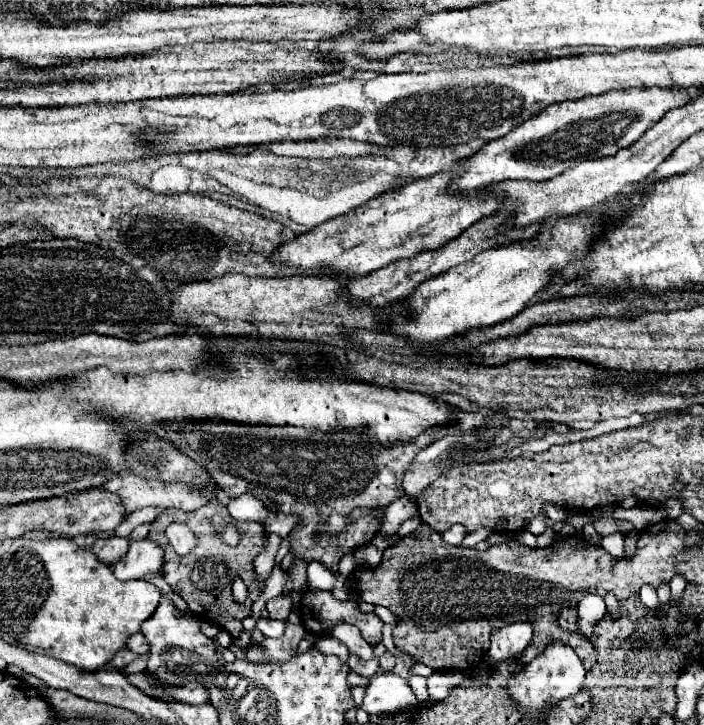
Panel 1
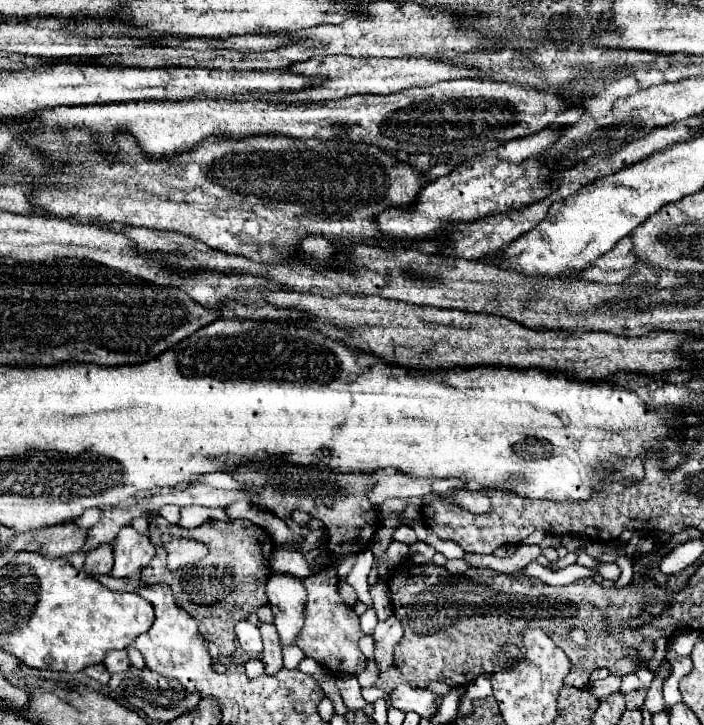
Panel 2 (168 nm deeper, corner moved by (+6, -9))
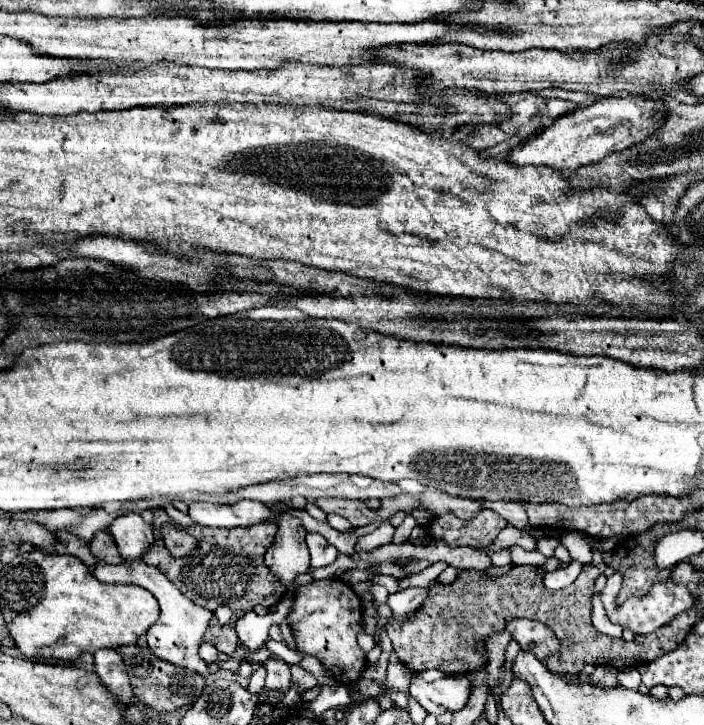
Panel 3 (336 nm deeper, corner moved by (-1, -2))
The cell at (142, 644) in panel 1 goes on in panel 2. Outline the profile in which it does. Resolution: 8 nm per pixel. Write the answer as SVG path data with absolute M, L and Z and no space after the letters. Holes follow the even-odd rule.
M123 648L123 650L113 650L113 652L109 652L109 656L105 656L105 662L103 662L103 664L109 668L111 674L113 674L113 672L123 672L123 670L127 670L127 668L129 668L127 650Z

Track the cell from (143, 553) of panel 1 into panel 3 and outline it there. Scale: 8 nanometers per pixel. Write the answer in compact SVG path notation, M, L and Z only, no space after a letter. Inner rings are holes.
M128 513L124 517L118 517L110 525L110 535L116 541L120 555L128 561L142 557L142 553L148 551L154 541L152 525L146 523L138 513ZM128 527L132 527L132 529L128 529Z

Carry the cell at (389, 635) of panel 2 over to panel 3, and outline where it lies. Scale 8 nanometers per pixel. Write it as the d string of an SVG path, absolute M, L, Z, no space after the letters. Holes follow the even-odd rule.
M410 587L404 591L398 591L394 595L388 597L388 607L392 609L392 615L396 619L406 619L408 615L412 615L428 597L428 589L418 589L418 587Z

